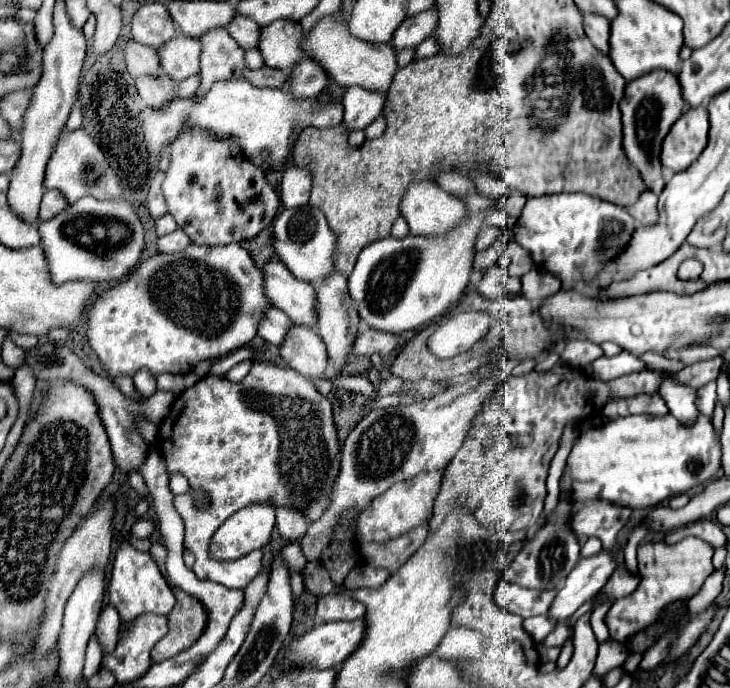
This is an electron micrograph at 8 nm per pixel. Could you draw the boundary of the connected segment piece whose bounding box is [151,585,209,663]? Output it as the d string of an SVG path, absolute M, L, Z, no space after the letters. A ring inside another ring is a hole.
M171 585L171 589L177 597L177 603L175 603L173 611L167 615L169 633L151 651L153 663L165 661L165 659L181 653L183 649L189 649L203 635L203 631L207 627L207 619L209 619L201 601L187 595L185 591L181 591L175 585Z

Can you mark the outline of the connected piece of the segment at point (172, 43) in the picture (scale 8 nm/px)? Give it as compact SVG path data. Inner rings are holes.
M175 35L157 49L159 65L173 81L183 81L189 75L199 73L201 43L187 35Z

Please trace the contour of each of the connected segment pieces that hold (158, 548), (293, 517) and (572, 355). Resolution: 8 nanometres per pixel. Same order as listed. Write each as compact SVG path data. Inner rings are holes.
M155 541L155 543L151 545L149 553L153 555L153 559L155 559L155 563L159 565L161 573L163 573L165 577L169 577L169 575L167 575L167 569L165 569L165 559L167 559L167 549L165 549L165 545L163 545L161 541Z
M295 507L277 509L277 529L287 541L299 541L307 531L307 519Z
M569 339L561 351L561 361L565 363L575 363L581 369L591 365L599 355L603 355L601 347L595 343L589 343L585 339Z

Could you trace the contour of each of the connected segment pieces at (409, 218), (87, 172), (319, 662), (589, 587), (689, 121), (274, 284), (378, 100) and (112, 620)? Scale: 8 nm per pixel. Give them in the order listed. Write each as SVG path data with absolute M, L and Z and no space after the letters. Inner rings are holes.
M434 180L410 183L403 199L401 199L399 211L401 211L401 217L405 217L405 221L411 229L411 235L447 233L449 227L455 227L469 213L461 199L449 195Z
M61 129L55 151L53 151L53 155L47 163L47 169L45 169L45 189L63 191L63 195L69 203L75 203L77 199L81 199L85 195L93 195L95 199L121 197L121 183L119 183L115 171L109 167L105 153L85 133L85 129L77 129L77 131Z
M363 619L333 621L333 623L315 625L311 631L307 631L297 641L293 641L293 645L289 645L289 649L285 653L285 663L289 663L289 665L291 663L293 665L313 665L317 669L337 669L355 651L355 647L361 643L363 629L365 629Z
M601 551L599 555L589 559L581 559L567 577L565 587L557 593L549 609L549 617L557 623L571 617L583 603L599 593L613 571L615 561L611 559L611 555L607 555L607 551Z
M703 105L687 109L671 127L661 147L661 163L666 175L689 167L707 145L707 109Z
M269 261L261 269L263 293L269 303L281 309L293 323L315 325L315 287L299 281L281 261Z
M349 87L341 99L345 129L367 129L379 115L385 113L385 95L363 87Z
M105 605L103 611L101 611L101 615L99 615L97 629L95 629L95 635L97 635L97 639L101 641L103 653L111 653L111 649L115 649L119 623L121 623L121 617L119 617L117 609L115 609L113 605L111 605L111 607Z

